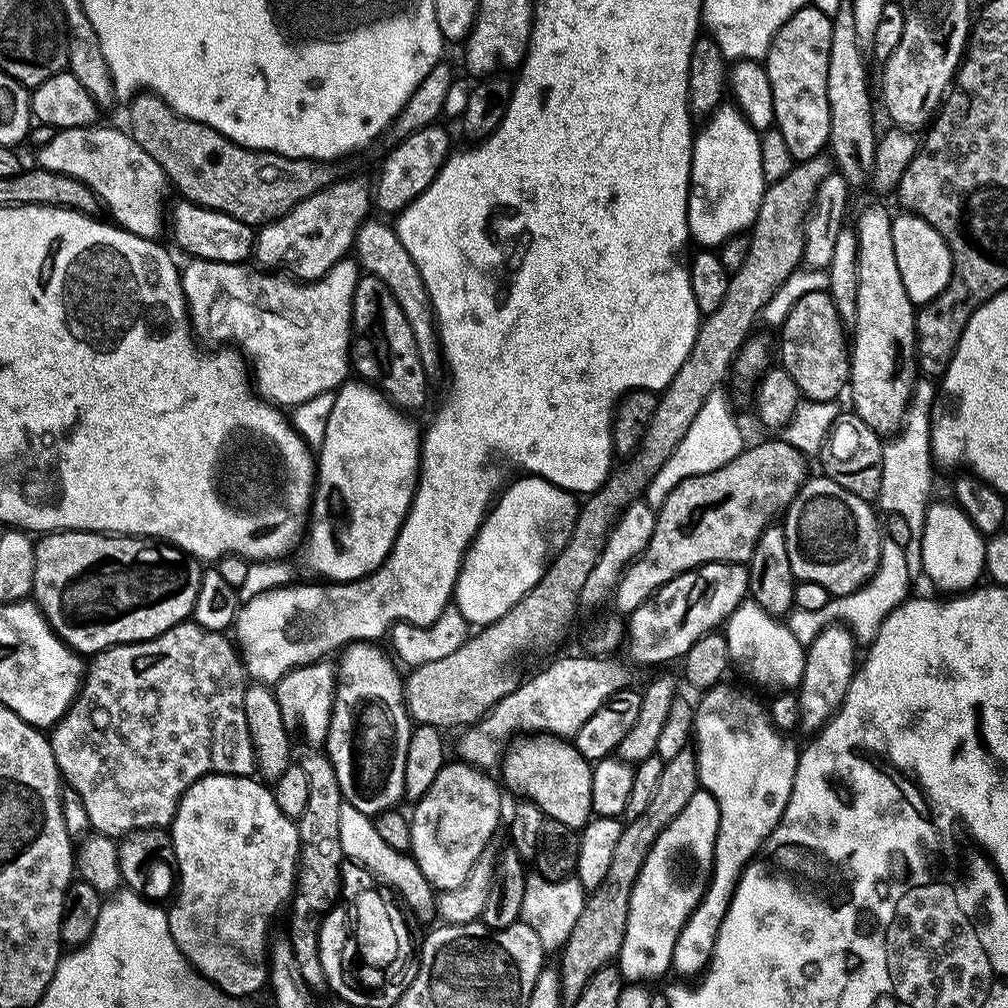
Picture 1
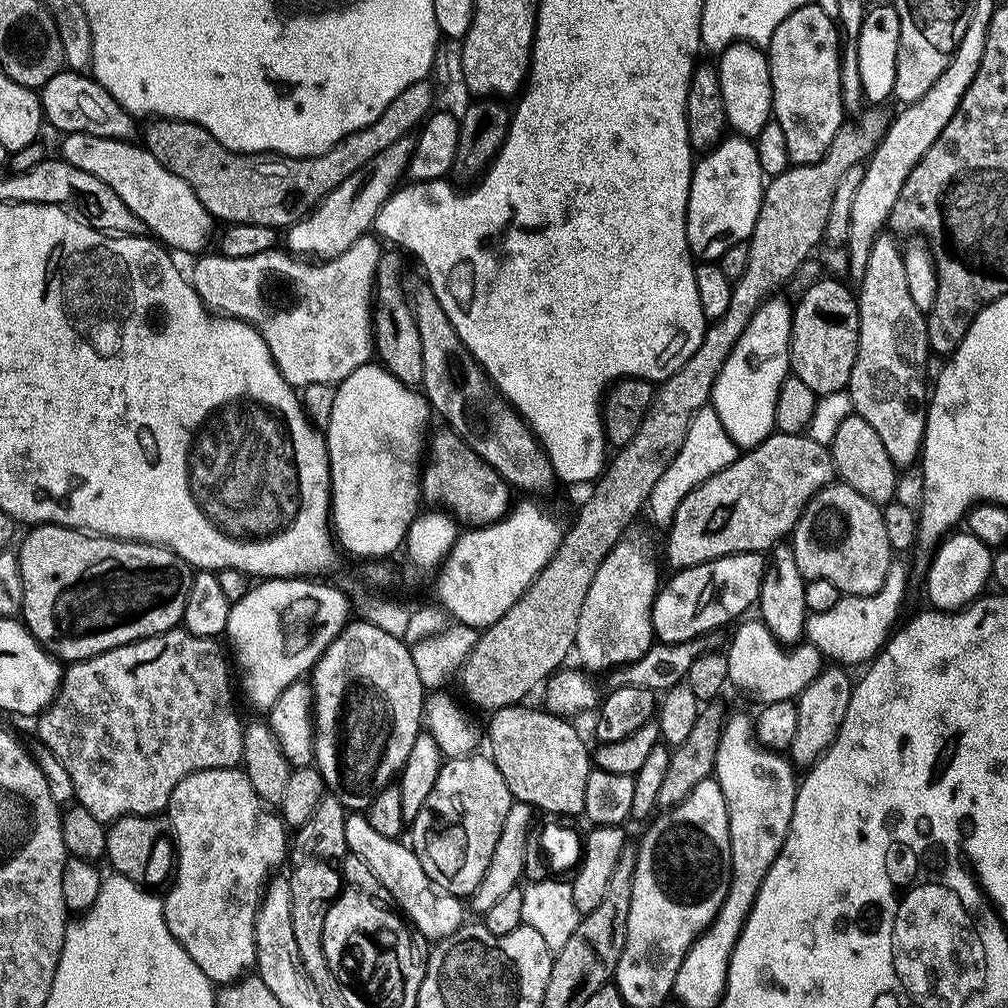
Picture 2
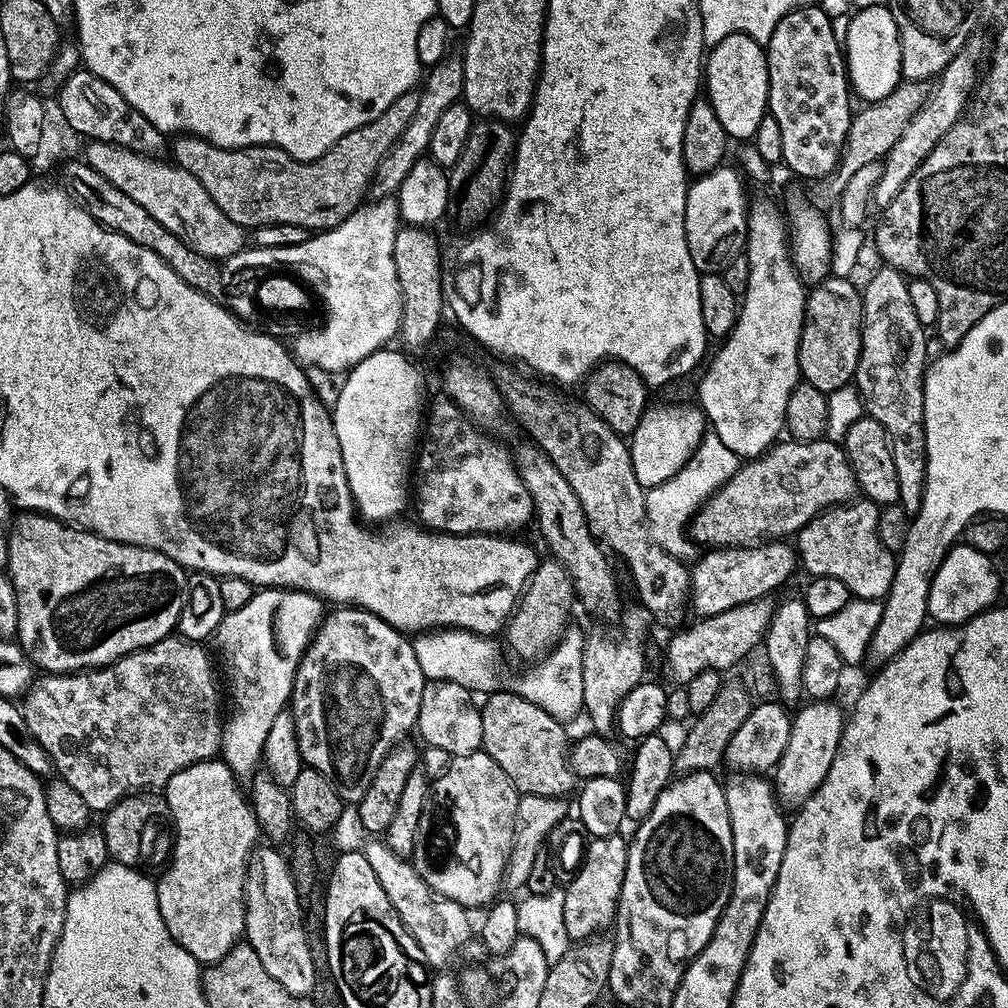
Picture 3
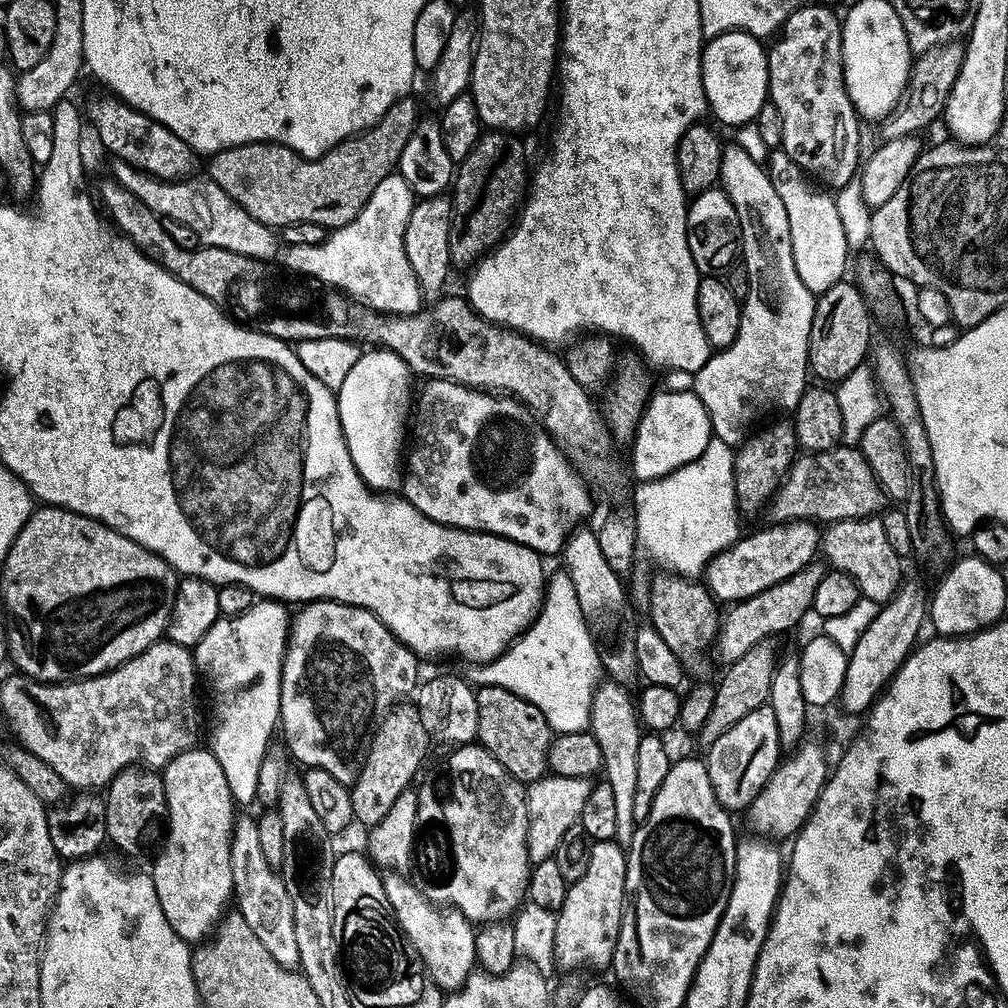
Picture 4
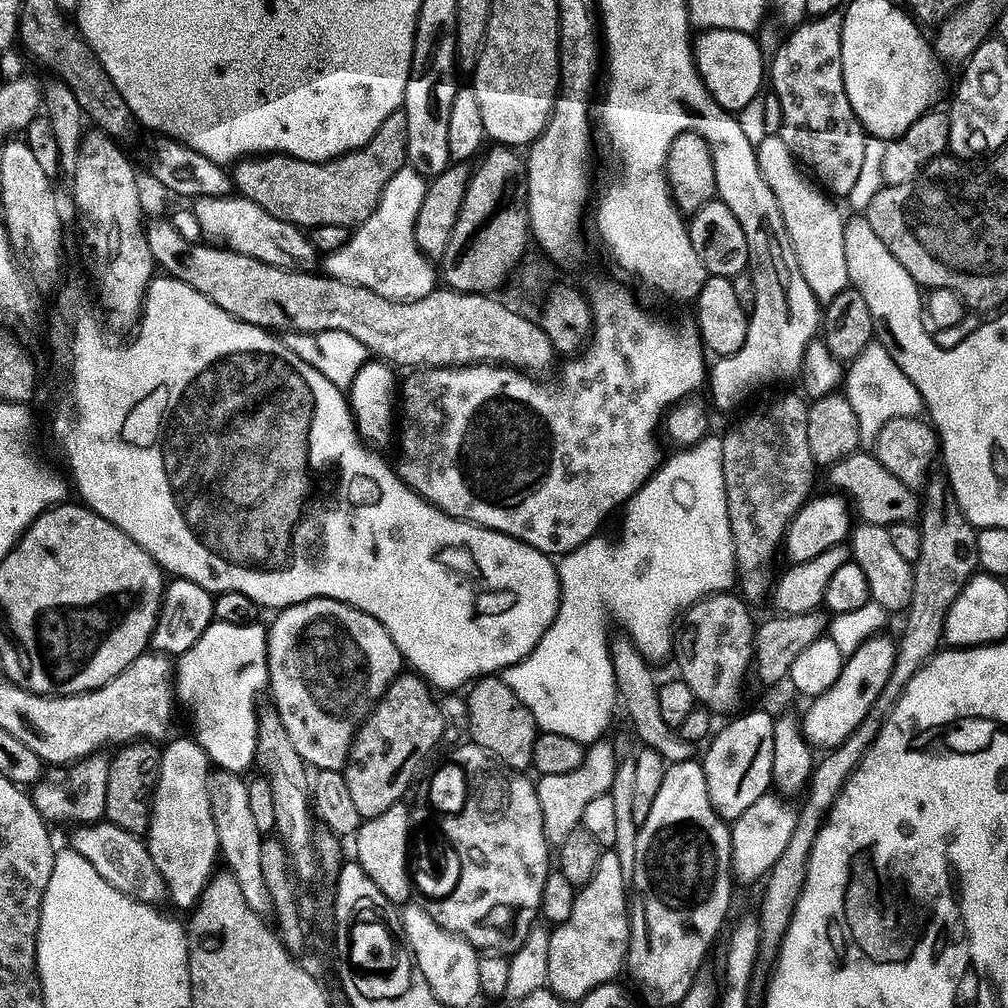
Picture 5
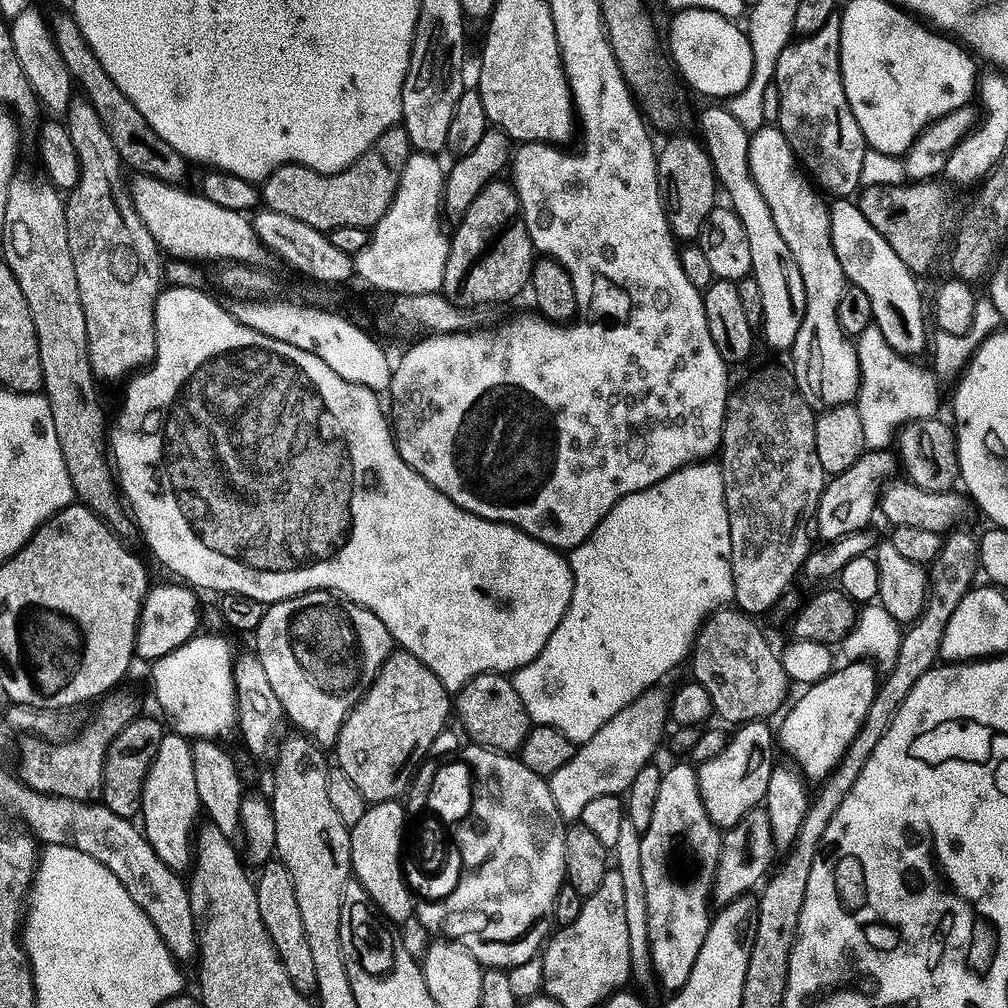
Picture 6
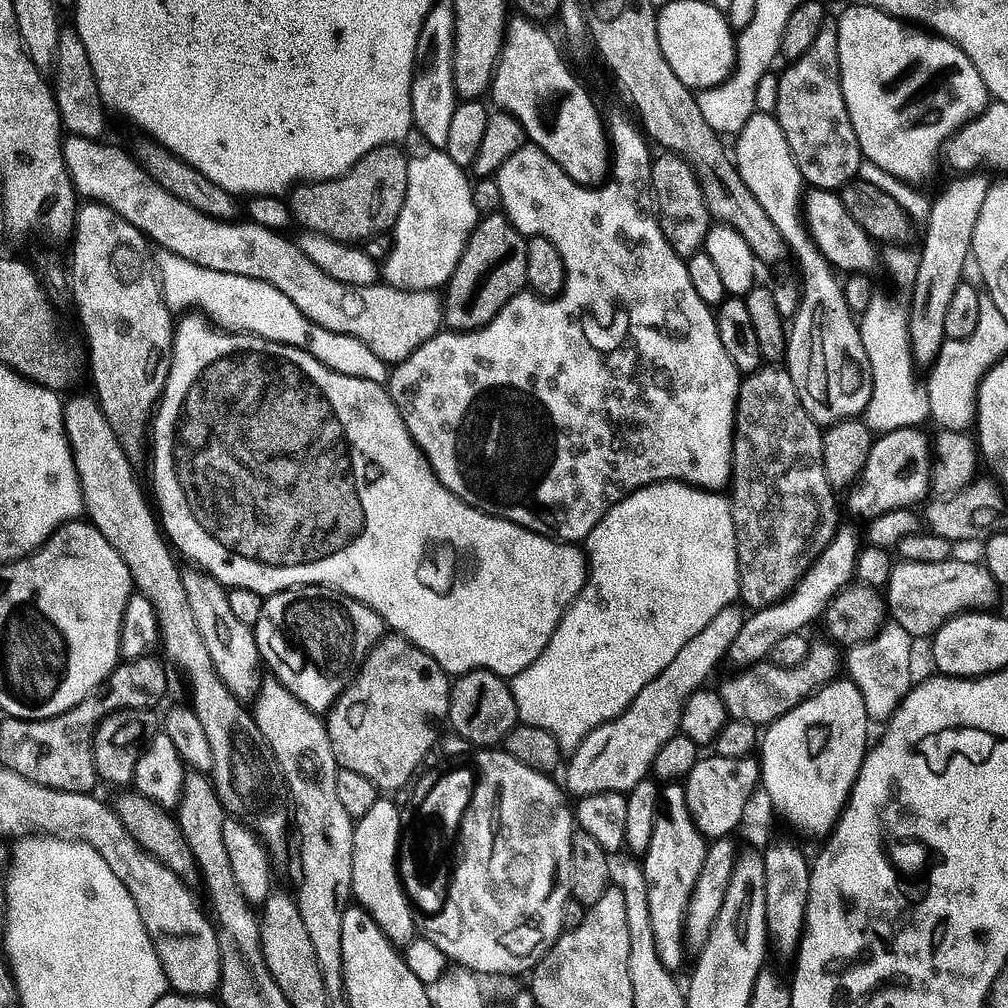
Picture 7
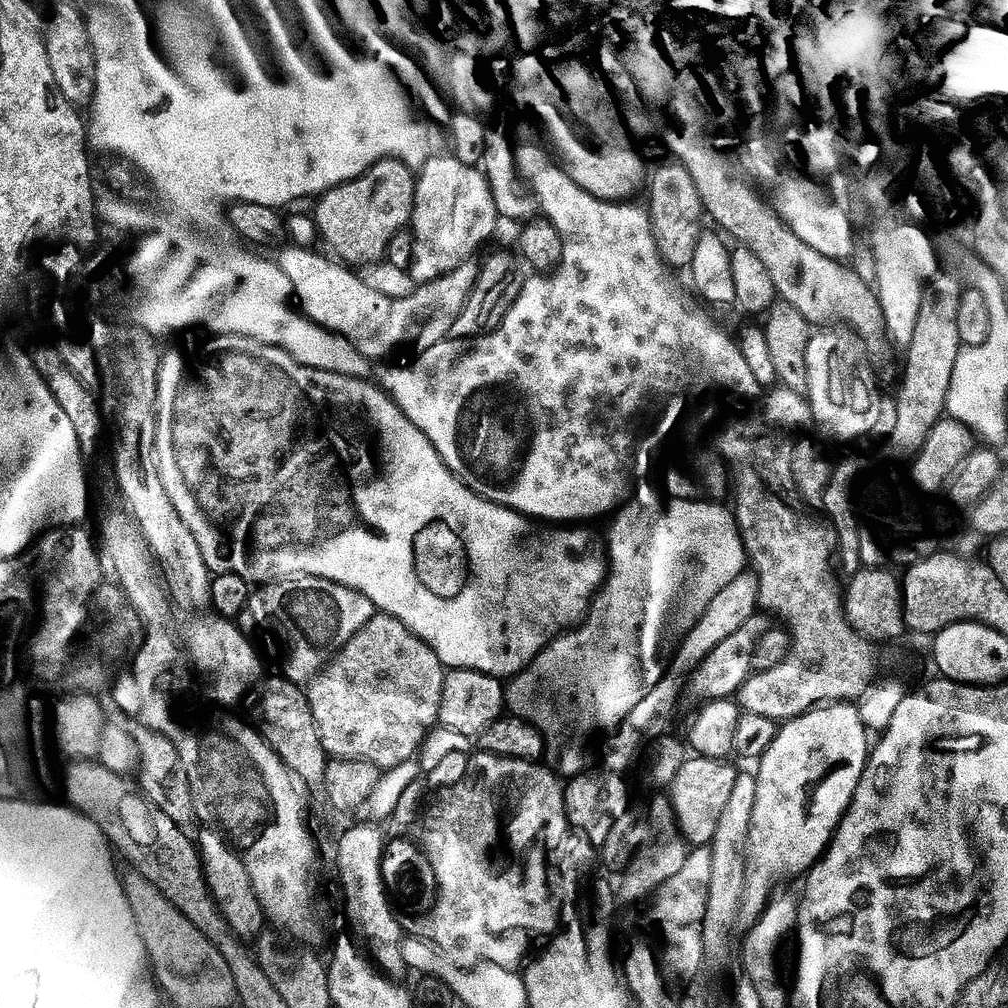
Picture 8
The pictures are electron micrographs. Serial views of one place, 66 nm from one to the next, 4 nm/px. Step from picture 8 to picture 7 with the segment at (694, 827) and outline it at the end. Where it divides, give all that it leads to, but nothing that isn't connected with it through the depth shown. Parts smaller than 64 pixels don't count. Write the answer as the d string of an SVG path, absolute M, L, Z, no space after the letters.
M717 754L701 758L690 770L684 793L688 799L688 809L694 822L700 827L701 834L709 841L715 842L731 837L736 827L743 825L743 811L750 802L752 792L761 787L762 765L759 759L747 758L735 760Z

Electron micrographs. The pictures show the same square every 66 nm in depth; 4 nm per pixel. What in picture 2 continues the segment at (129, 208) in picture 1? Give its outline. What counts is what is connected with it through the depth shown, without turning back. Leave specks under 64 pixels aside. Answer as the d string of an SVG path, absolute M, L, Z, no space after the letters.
M90 134L65 135L63 140L62 158L70 162L70 166L78 166L78 170L86 170L86 174L94 174L94 178L106 182L106 186L110 186L110 190L114 190L114 194L118 194L118 198L122 198L126 206L130 206L130 212L144 223L145 229L159 243L172 250L177 248L180 252L204 254L209 251L208 243L212 240L212 227L214 227L211 214L206 210L206 206L202 206L202 202L198 202L198 194L190 190L188 183L178 178L176 172L166 170L166 166L162 166L162 162L158 162L158 158L154 158L154 154L150 154L147 147L127 140L94 138Z

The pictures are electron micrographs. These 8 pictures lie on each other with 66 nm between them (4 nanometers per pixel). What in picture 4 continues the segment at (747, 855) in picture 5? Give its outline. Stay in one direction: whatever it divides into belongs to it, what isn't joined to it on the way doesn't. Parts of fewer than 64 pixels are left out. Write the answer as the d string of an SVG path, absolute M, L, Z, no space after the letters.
M804 742L792 757L793 760L785 759L776 769L776 773L770 778L770 782L764 787L760 797L752 803L750 809L752 824L761 832L757 833L776 842L781 842L780 840L786 839L787 836L795 837L808 823L830 779L828 756L818 745Z

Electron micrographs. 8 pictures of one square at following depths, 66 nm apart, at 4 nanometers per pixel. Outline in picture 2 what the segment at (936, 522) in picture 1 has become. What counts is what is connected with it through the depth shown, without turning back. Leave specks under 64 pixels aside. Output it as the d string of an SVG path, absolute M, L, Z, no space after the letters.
M958 532L947 537L933 555L926 573L926 579L928 579L926 582L928 598L931 602L929 605L935 611L939 612L959 612L981 599L983 594L987 591L987 589L985 589L987 584L990 584L992 580L994 560L993 551L967 532Z

